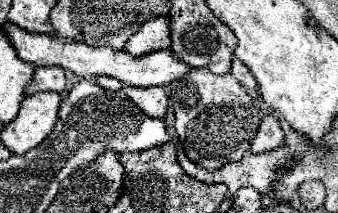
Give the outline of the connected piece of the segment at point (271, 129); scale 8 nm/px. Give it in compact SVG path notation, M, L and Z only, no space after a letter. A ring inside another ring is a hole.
M266 116L260 122L258 134L252 140L252 152L260 154L260 152L266 152L266 150L274 150L282 144L284 144L284 132L280 128L280 122L272 116Z

